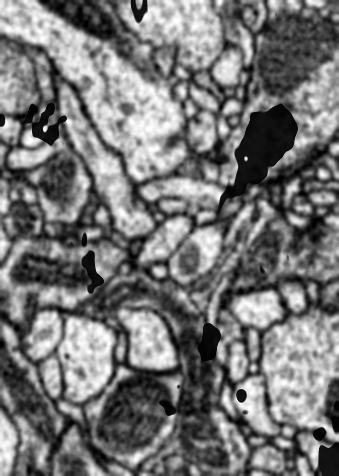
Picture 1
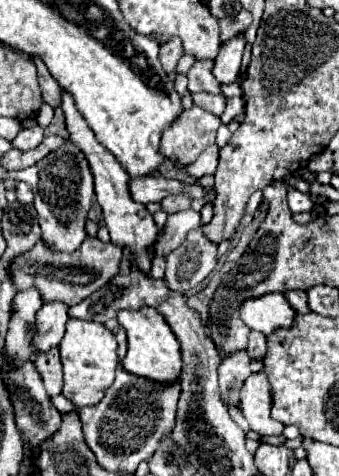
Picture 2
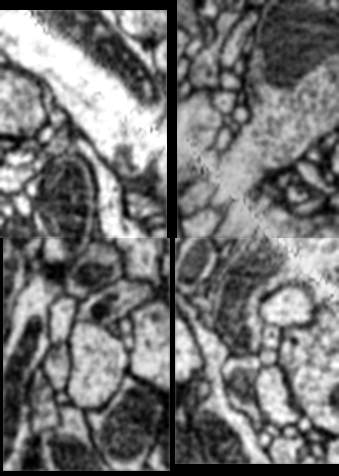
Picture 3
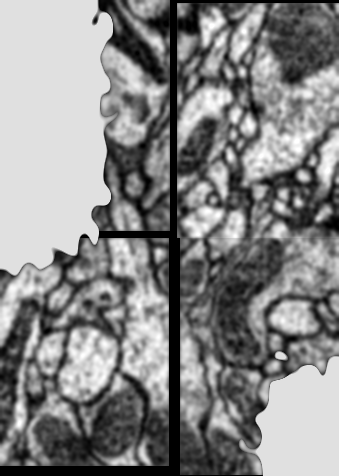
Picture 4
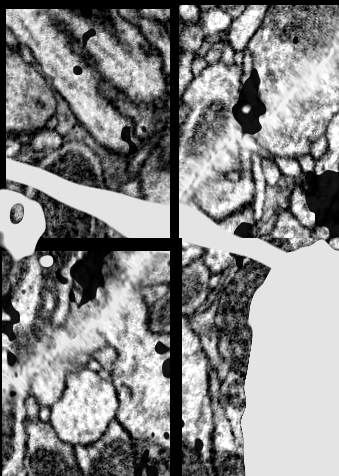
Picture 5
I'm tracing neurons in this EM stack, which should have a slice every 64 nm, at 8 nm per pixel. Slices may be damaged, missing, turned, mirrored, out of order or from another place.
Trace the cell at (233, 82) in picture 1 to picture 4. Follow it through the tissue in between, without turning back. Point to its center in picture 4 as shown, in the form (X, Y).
(244, 34)

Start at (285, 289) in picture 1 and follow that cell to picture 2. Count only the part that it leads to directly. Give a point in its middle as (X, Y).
(298, 300)

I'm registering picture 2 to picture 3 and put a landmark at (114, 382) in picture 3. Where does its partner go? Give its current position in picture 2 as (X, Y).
(107, 383)

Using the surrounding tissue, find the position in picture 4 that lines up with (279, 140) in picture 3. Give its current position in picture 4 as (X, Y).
(284, 147)

